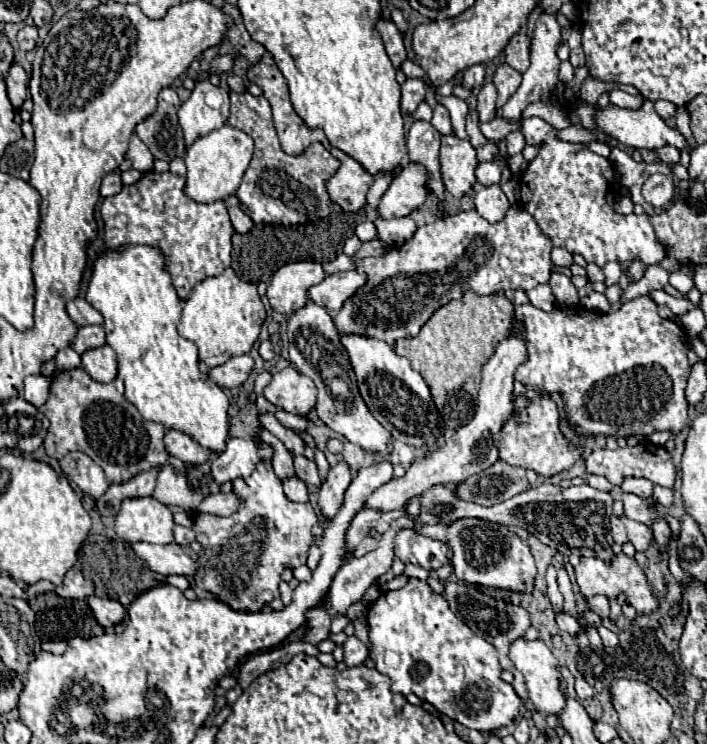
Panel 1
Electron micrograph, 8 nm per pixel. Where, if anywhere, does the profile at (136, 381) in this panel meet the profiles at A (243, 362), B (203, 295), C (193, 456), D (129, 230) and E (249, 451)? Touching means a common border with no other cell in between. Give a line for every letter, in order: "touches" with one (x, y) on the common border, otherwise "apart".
A: touches (214, 381)
B: touches (182, 336)
C: touches (192, 438)
D: touches (166, 259)
E: touches (225, 445)

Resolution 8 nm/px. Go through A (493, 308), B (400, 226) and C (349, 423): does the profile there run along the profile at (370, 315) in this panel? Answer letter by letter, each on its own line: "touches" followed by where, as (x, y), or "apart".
A: touches (444, 305)
B: touches (405, 241)
C: touches (335, 325)

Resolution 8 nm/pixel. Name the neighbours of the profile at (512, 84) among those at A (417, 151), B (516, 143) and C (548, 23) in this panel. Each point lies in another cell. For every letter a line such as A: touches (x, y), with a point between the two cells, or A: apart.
A: apart
B: apart
C: touches (513, 93)

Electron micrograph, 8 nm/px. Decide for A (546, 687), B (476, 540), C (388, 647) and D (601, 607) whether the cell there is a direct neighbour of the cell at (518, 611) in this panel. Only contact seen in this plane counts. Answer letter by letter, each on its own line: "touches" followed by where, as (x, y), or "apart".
A: touches (508, 654)
B: touches (468, 582)
C: touches (473, 631)
D: apart

